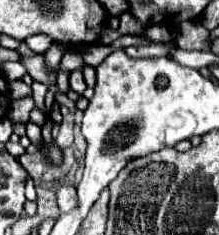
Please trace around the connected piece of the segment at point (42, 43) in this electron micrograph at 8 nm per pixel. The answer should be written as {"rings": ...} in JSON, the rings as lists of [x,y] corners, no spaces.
{"rings":[[[34,34],[34,36],[30,36],[30,38],[26,40],[26,44],[28,44],[34,52],[38,52],[38,54],[46,52],[52,42],[54,42],[54,40],[52,40],[52,36],[48,36],[48,34]]]}

